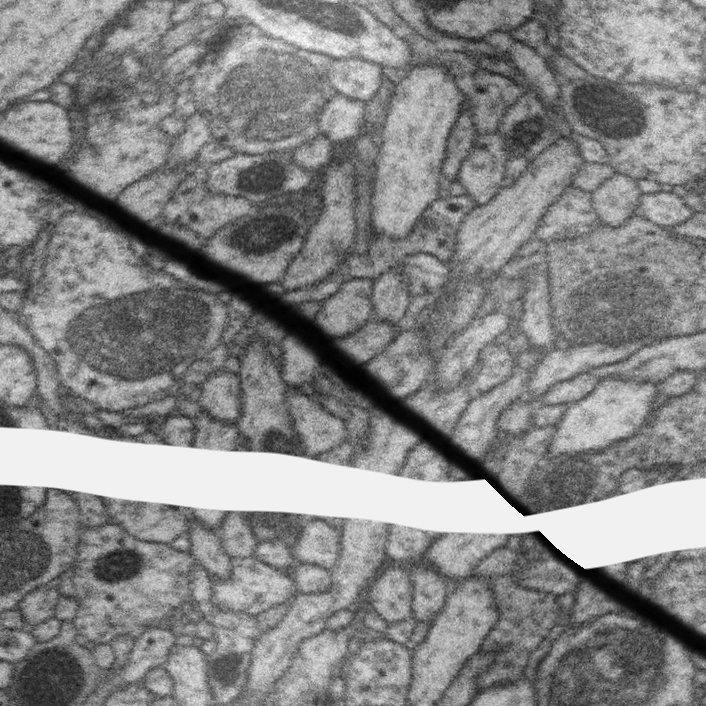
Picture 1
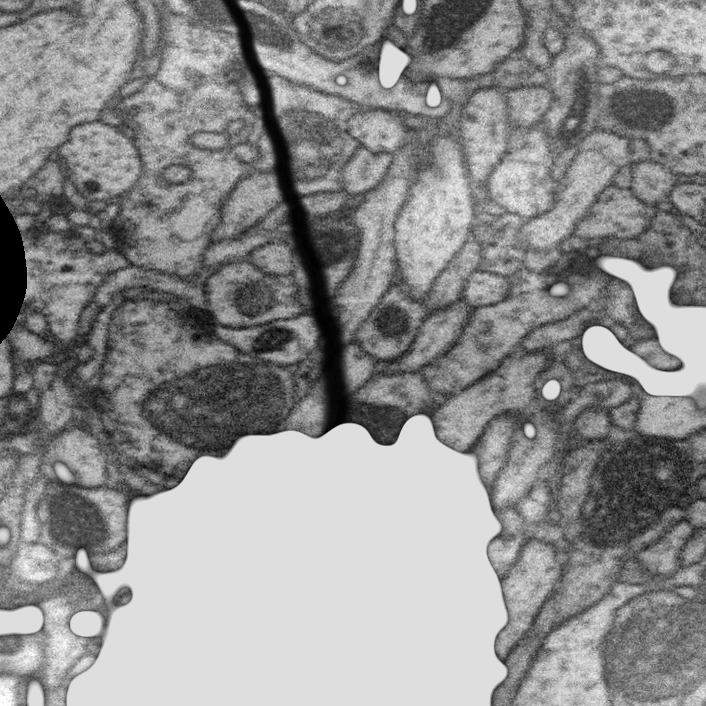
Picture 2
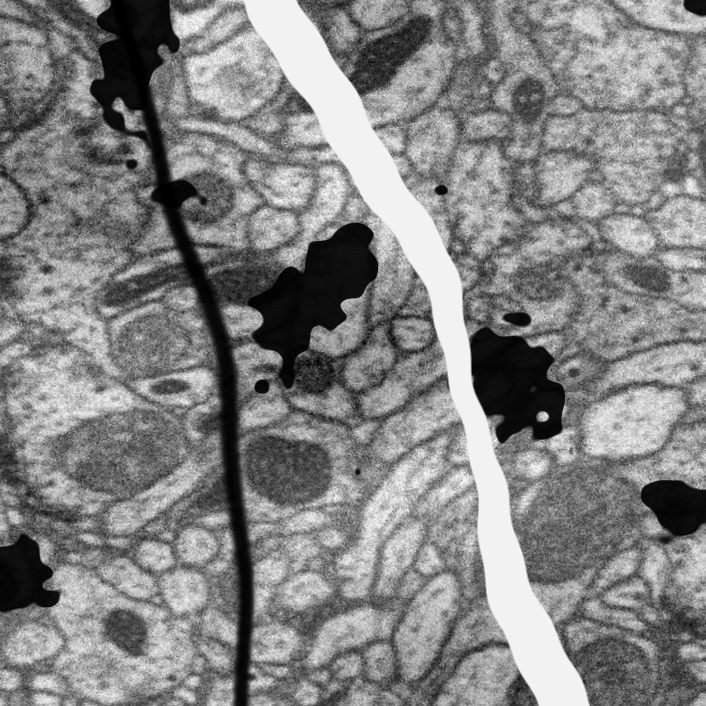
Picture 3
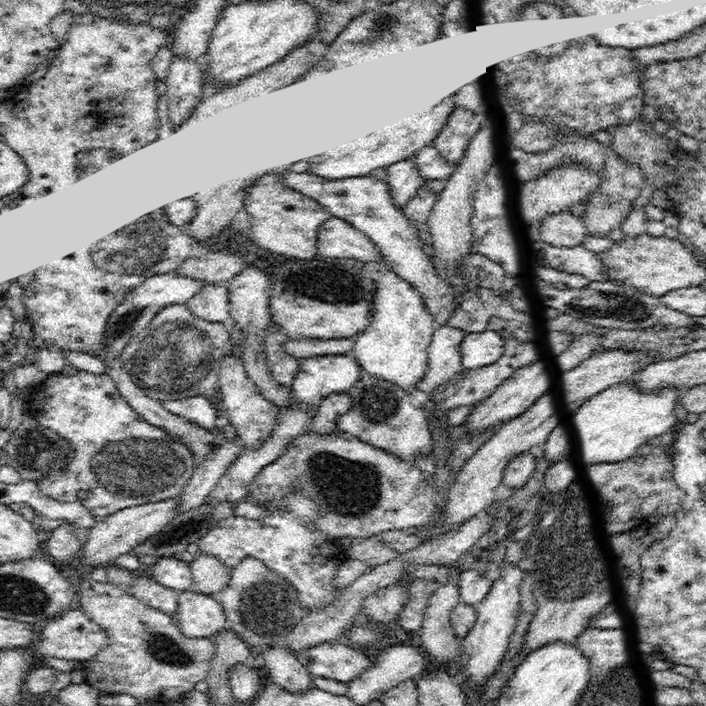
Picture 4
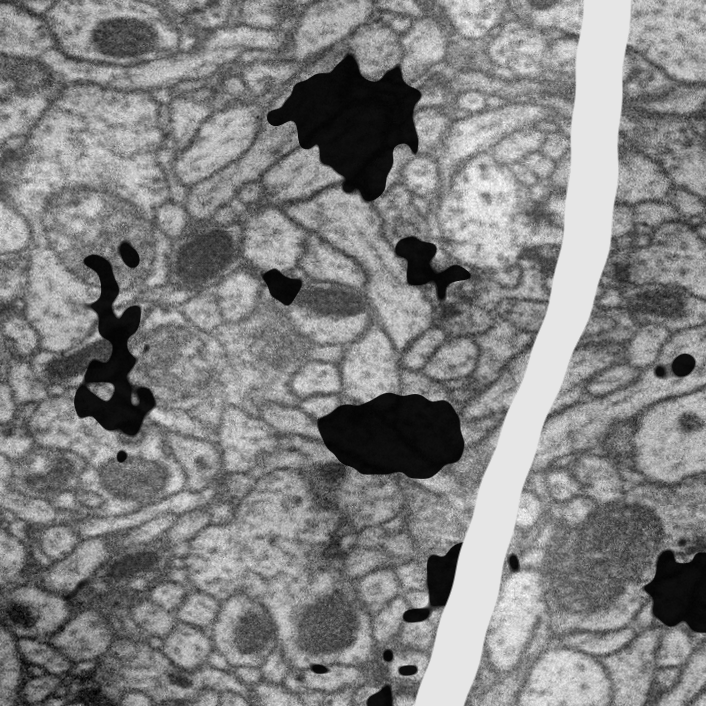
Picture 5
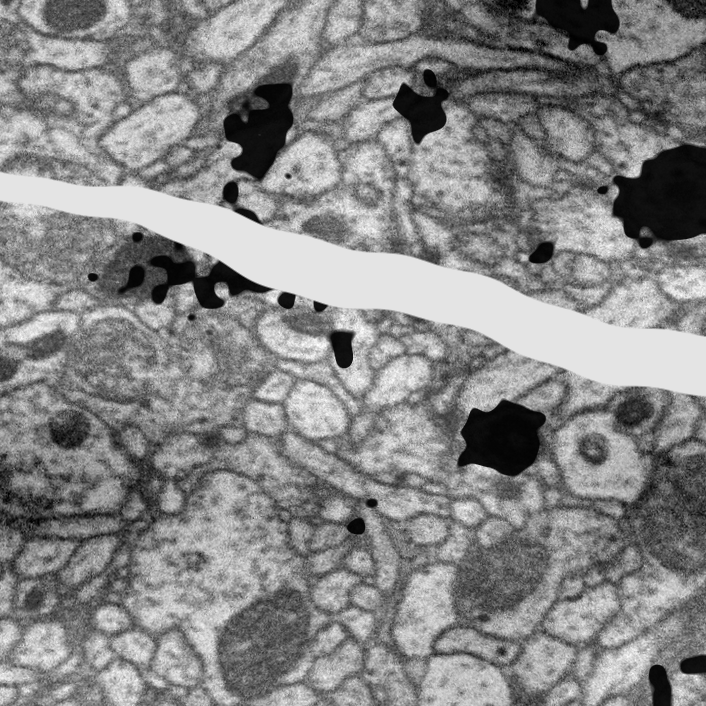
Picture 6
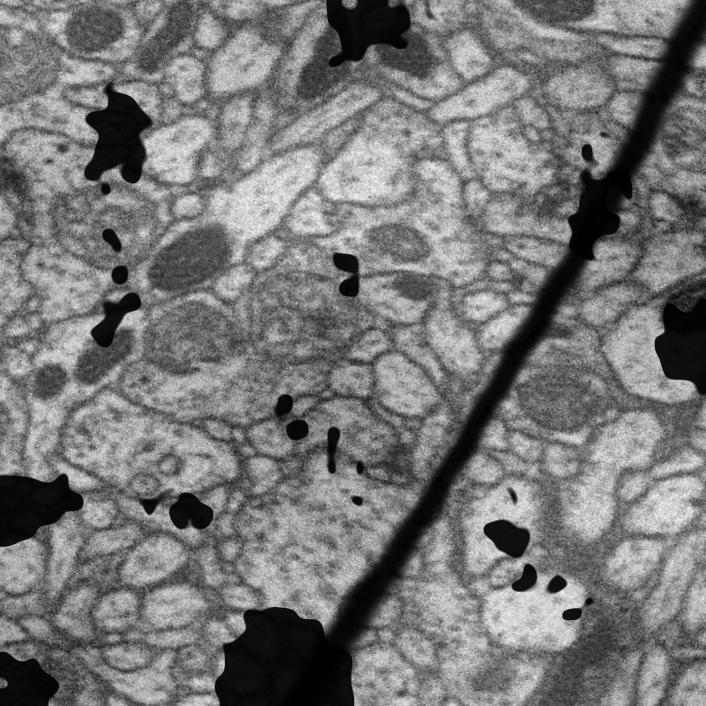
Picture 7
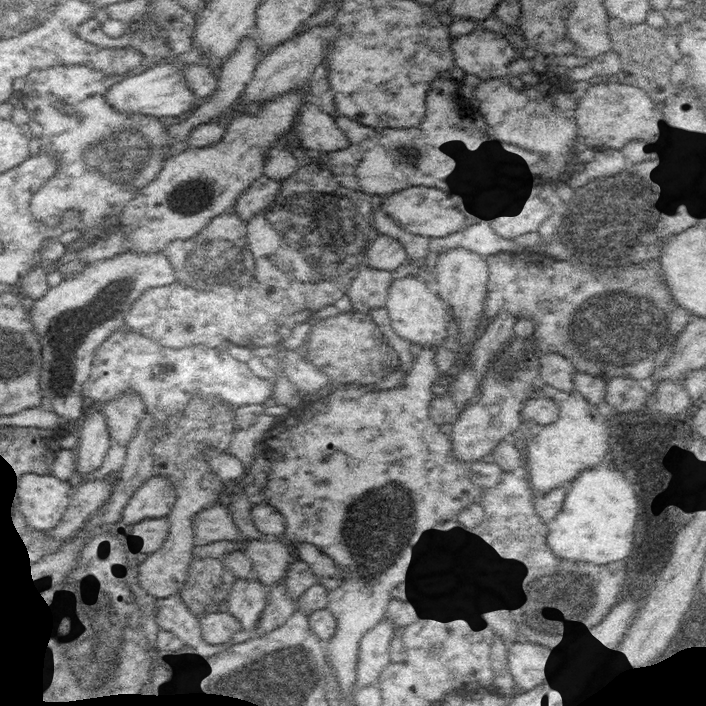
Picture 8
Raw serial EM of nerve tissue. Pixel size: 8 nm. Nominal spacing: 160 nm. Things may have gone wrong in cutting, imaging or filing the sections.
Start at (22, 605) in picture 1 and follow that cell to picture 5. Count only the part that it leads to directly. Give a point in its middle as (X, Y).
(86, 638)

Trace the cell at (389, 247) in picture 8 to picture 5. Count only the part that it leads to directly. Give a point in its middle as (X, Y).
(319, 377)

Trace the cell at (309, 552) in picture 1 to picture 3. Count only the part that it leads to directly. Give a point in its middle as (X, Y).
(307, 589)

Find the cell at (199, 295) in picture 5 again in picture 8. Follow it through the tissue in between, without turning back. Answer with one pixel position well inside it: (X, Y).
(252, 202)

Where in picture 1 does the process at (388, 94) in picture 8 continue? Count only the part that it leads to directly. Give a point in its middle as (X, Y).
(357, 79)

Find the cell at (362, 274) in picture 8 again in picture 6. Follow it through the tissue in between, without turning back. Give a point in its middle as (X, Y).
(268, 419)

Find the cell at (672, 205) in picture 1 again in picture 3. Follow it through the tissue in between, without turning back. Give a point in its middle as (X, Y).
(677, 259)

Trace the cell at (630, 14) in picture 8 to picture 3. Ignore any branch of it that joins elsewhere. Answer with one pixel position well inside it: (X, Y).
(559, 176)

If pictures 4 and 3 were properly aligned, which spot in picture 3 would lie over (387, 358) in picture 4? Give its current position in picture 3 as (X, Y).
(326, 342)

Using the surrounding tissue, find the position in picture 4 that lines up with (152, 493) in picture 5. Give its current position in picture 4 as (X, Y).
(158, 482)

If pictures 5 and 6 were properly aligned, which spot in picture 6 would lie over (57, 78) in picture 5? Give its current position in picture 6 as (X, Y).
(28, 48)

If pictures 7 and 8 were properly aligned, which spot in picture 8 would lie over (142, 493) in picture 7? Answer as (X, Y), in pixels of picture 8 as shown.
(164, 420)

